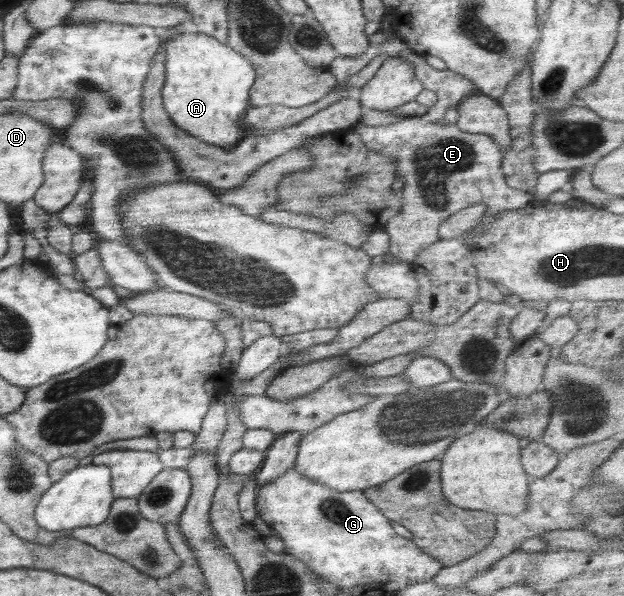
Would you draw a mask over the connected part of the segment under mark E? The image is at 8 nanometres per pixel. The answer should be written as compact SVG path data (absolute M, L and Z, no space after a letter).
M411 49L401 50L396 58L403 58L413 66L415 78L422 82L425 89L435 91L438 101L431 106L425 114L407 116L400 121L386 126L370 126L357 122L352 128L365 143L365 147L381 155L391 155L397 163L395 168L399 178L405 179L401 192L401 209L399 214L387 220L382 228L389 234L390 246L388 255L392 260L413 262L415 256L426 246L439 240L439 226L443 224L455 212L474 204L481 204L485 214L483 219L494 217L497 213L507 210L517 210L527 206L533 199L532 193L509 188L502 174L502 148L493 140L491 135L485 133L463 132L456 124L440 124L439 120L445 119L445 111L451 106L457 106L467 96L479 91L469 77L457 74L449 69L437 70L425 62L426 54L416 53Z

